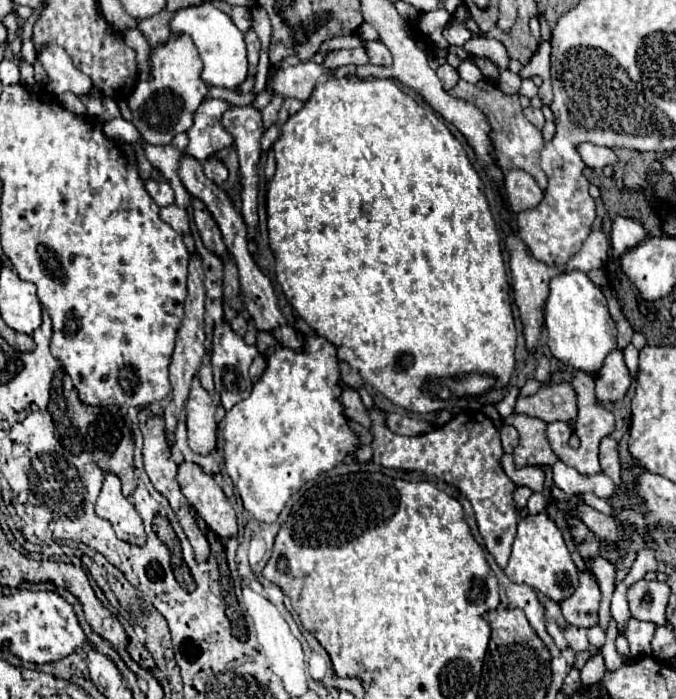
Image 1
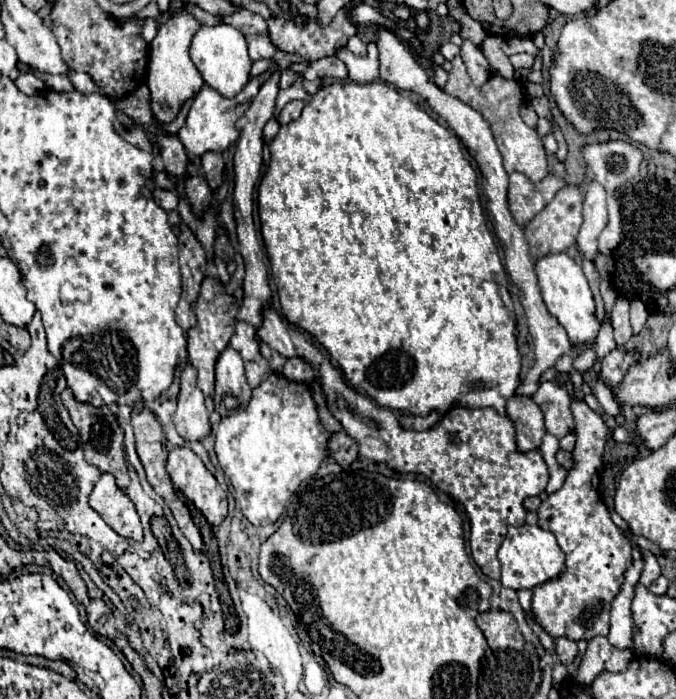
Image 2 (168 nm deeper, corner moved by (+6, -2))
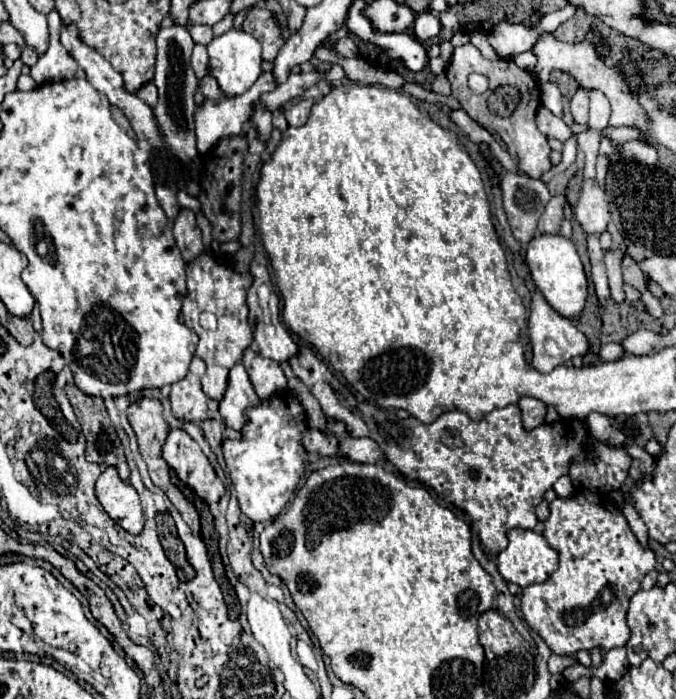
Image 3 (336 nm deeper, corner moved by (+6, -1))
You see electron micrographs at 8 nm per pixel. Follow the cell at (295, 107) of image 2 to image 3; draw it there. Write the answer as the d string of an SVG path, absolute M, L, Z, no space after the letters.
M303 99L303 101L299 101L297 105L293 105L291 109L287 109L287 111L285 111L285 117L287 117L289 125L291 125L291 127L301 127L301 125L305 125L307 119L309 119L309 113L311 113L313 103L315 103L315 99Z

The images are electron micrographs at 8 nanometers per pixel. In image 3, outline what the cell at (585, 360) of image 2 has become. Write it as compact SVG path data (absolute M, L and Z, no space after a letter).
M605 343L603 349L599 351L601 361L615 361L615 359L621 359L623 355L625 355L625 349L619 343Z

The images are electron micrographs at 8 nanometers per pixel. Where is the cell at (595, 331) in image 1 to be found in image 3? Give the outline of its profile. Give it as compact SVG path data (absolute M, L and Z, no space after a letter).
M555 233L555 235L535 235L527 245L527 265L537 289L543 293L547 303L563 317L575 319L581 315L587 299L587 279L577 255L577 249L571 239Z

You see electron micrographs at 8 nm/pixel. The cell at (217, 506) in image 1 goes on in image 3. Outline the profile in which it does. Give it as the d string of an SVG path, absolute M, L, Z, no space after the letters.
M185 429L169 431L163 445L163 459L169 467L175 469L177 477L209 505L217 503L225 493L225 485L215 475L209 459Z

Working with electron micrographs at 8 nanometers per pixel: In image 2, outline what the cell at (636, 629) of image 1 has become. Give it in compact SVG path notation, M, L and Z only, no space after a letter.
M635 560L627 572L625 572L625 580L621 584L619 594L613 598L609 616L611 616L611 628L609 628L609 642L615 648L621 650L633 650L633 632L637 632L637 628L633 628L633 616L631 616L631 602L633 602L633 588L639 582L643 570L643 560Z

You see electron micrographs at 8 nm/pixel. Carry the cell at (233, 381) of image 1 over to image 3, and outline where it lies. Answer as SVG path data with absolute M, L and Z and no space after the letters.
M237 363L229 371L229 385L225 397L219 401L219 413L225 419L225 425L241 431L241 427L245 427L245 411L247 407L253 407L253 403L261 403L261 399L257 397L245 367Z

